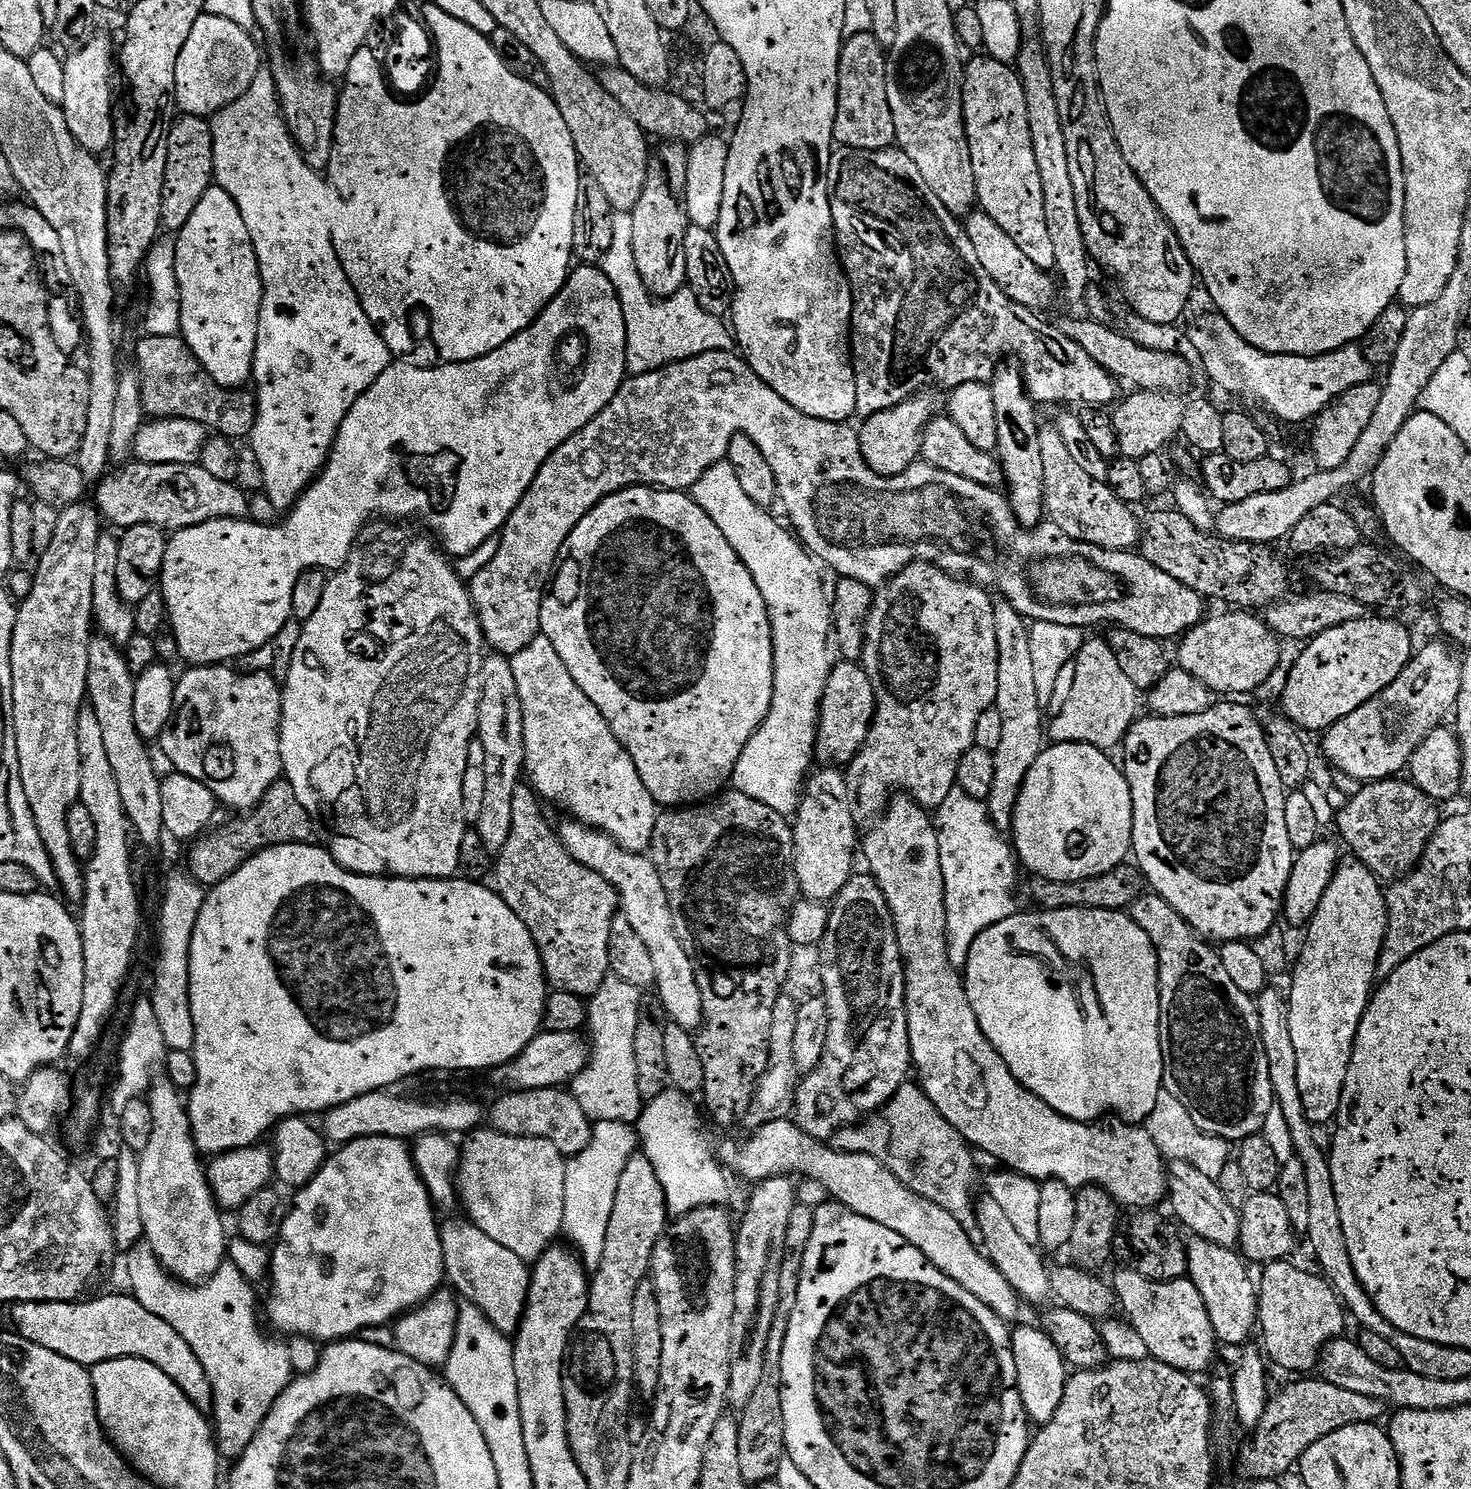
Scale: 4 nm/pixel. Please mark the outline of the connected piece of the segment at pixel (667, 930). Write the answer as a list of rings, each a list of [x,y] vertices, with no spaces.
[[[568,818],[565,821],[565,824],[559,825],[558,828],[558,835],[564,848],[579,864],[602,874],[602,878],[606,878],[606,882],[610,882],[610,886],[616,888],[616,892],[620,896],[622,916],[628,919],[628,924],[633,928],[631,931],[634,935],[642,938],[642,942],[646,942],[646,950],[650,950],[650,958],[654,958],[656,970],[654,988],[655,991],[660,991],[660,1000],[664,1003],[665,1010],[668,1011],[667,1019],[673,1024],[682,1026],[686,1031],[695,1033],[704,1022],[704,1002],[700,997],[700,987],[696,981],[696,966],[692,962],[692,957],[683,939],[676,932],[676,919],[672,913],[672,903],[668,901],[666,886],[662,886],[662,878],[660,871],[656,869],[655,859],[626,850],[611,836],[595,828],[590,828],[587,824],[581,824],[579,820]]]

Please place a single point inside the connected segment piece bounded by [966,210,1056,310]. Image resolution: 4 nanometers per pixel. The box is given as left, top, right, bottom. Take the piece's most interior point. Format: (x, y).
(1023, 281)

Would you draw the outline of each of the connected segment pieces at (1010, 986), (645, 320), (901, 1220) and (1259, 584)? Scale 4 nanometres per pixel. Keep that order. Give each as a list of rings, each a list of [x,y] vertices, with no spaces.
[[[1067,908],[1066,910],[1050,910],[1049,912],[1043,910],[1035,911],[1036,912],[1028,912],[1028,910],[1022,910],[1018,914],[1014,914],[1002,922],[990,926],[985,932],[978,934],[978,938],[970,946],[968,961],[962,966],[962,975],[964,978],[964,989],[968,991],[970,1006],[974,1006],[974,1018],[978,1018],[978,1026],[982,1026],[982,1034],[986,1034],[990,1046],[994,1046],[994,1050],[1000,1055],[1002,1062],[1006,1062],[1010,1074],[1014,1074],[1014,1078],[1018,1078],[1018,1082],[1021,1086],[1026,1090],[1033,1092],[1038,1098],[1042,1098],[1042,1102],[1049,1104],[1058,1114],[1062,1114],[1071,1120],[1096,1122],[1101,1119],[1099,1116],[1104,1116],[1107,1112],[1121,1112],[1121,1114],[1128,1119],[1125,1121],[1127,1121],[1129,1125],[1143,1125],[1152,1111],[1156,1109],[1157,1104],[1162,1097],[1162,1089],[1165,1087],[1164,1041],[1160,1030],[1160,960],[1156,957],[1156,947],[1150,942],[1146,930],[1142,930],[1142,926],[1135,924],[1135,922],[1132,921],[1131,915],[1124,910],[1111,912],[1110,910],[1098,910],[1097,908]]]
[[[620,214],[613,215],[613,241],[598,267],[614,286],[624,307],[626,318],[626,366],[634,376],[656,372],[677,360],[688,360],[707,352],[727,352],[734,336],[729,325],[719,316],[712,316],[698,302],[692,289],[683,288],[675,295],[657,298],[649,292],[638,273],[632,249],[632,225]]]
[[[788,1118],[770,1122],[749,1136],[752,1137],[745,1144],[728,1140],[718,1148],[719,1159],[733,1173],[736,1171],[751,1182],[759,1182],[773,1180],[775,1176],[791,1177],[792,1172],[797,1172],[805,1181],[822,1182],[835,1203],[843,1204],[848,1211],[862,1218],[870,1218],[870,1222],[878,1222],[878,1226],[886,1226],[886,1230],[894,1230],[894,1234],[902,1234],[910,1246],[917,1248],[935,1268],[942,1270],[942,1274],[954,1278],[962,1290],[974,1294],[974,1298],[981,1300],[995,1316],[1005,1322],[1016,1322],[1012,1320],[1019,1318],[1021,1296],[992,1265],[977,1241],[968,1237],[967,1230],[963,1228],[965,1225],[942,1210],[942,1206],[914,1194],[914,1190],[898,1182],[879,1155],[842,1152],[804,1132]]]
[[[1179,510],[1154,513],[1148,524],[1146,520],[1143,525],[1142,536],[1138,545],[1139,555],[1145,556],[1151,564],[1158,566],[1158,570],[1170,574],[1170,578],[1178,578],[1182,586],[1190,586],[1190,590],[1209,601],[1225,600],[1228,606],[1236,610],[1267,610],[1289,595],[1288,564],[1275,552],[1275,547],[1221,539],[1216,534],[1199,529]]]

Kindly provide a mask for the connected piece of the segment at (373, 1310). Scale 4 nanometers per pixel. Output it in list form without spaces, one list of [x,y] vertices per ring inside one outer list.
[[[359,1137],[347,1144],[341,1144],[328,1156],[326,1163],[312,1181],[295,1193],[288,1209],[288,1217],[280,1231],[280,1239],[271,1249],[270,1283],[272,1293],[268,1296],[268,1316],[277,1328],[277,1333],[285,1337],[305,1336],[317,1342],[335,1342],[359,1337],[367,1328],[380,1328],[383,1324],[391,1325],[397,1318],[417,1309],[421,1304],[441,1291],[445,1283],[444,1251],[440,1242],[441,1225],[436,1224],[437,1209],[432,1202],[432,1195],[424,1185],[416,1162],[412,1158],[412,1148],[398,1137]]]

